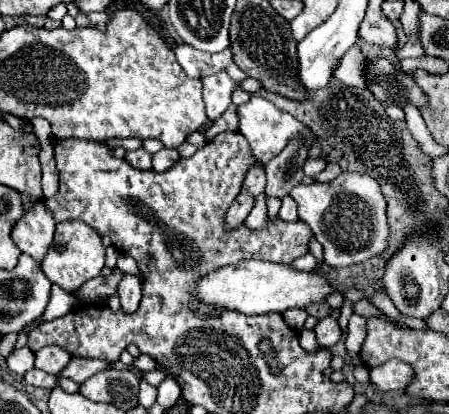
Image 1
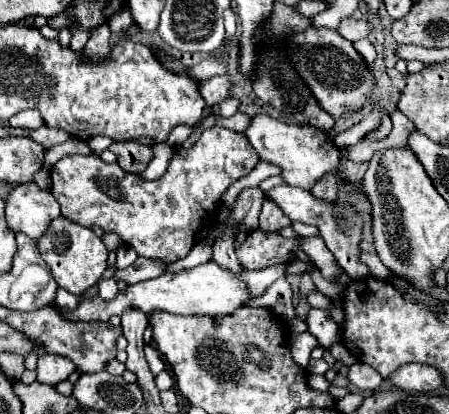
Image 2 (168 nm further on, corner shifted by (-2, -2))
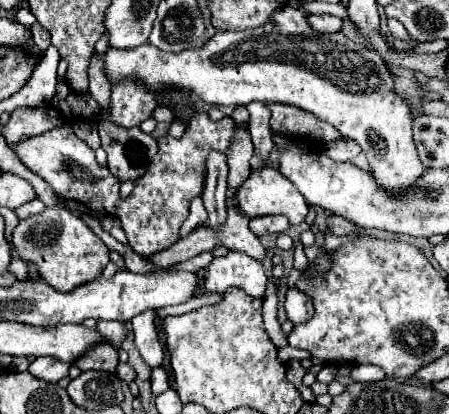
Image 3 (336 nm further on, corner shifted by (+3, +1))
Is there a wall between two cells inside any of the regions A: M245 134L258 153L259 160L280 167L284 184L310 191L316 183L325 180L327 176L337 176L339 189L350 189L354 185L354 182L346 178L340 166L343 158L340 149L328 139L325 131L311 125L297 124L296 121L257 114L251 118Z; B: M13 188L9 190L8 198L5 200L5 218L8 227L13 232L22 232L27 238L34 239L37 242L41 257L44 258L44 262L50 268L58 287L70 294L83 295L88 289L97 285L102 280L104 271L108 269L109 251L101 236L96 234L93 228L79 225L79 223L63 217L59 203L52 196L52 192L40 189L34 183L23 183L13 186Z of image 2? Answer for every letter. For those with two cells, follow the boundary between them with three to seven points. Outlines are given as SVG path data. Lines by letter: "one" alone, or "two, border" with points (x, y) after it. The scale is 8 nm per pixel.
A: one
B: two, border (60, 213), (47, 226), (37, 242)

